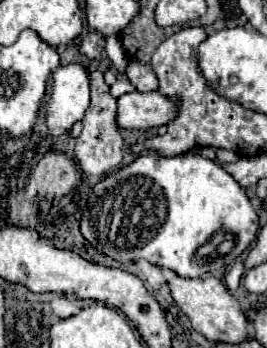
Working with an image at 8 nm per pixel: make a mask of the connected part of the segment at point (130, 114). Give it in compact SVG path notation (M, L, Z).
M128 92L118 98L118 128L156 128L168 124L178 112L178 102L158 92Z

